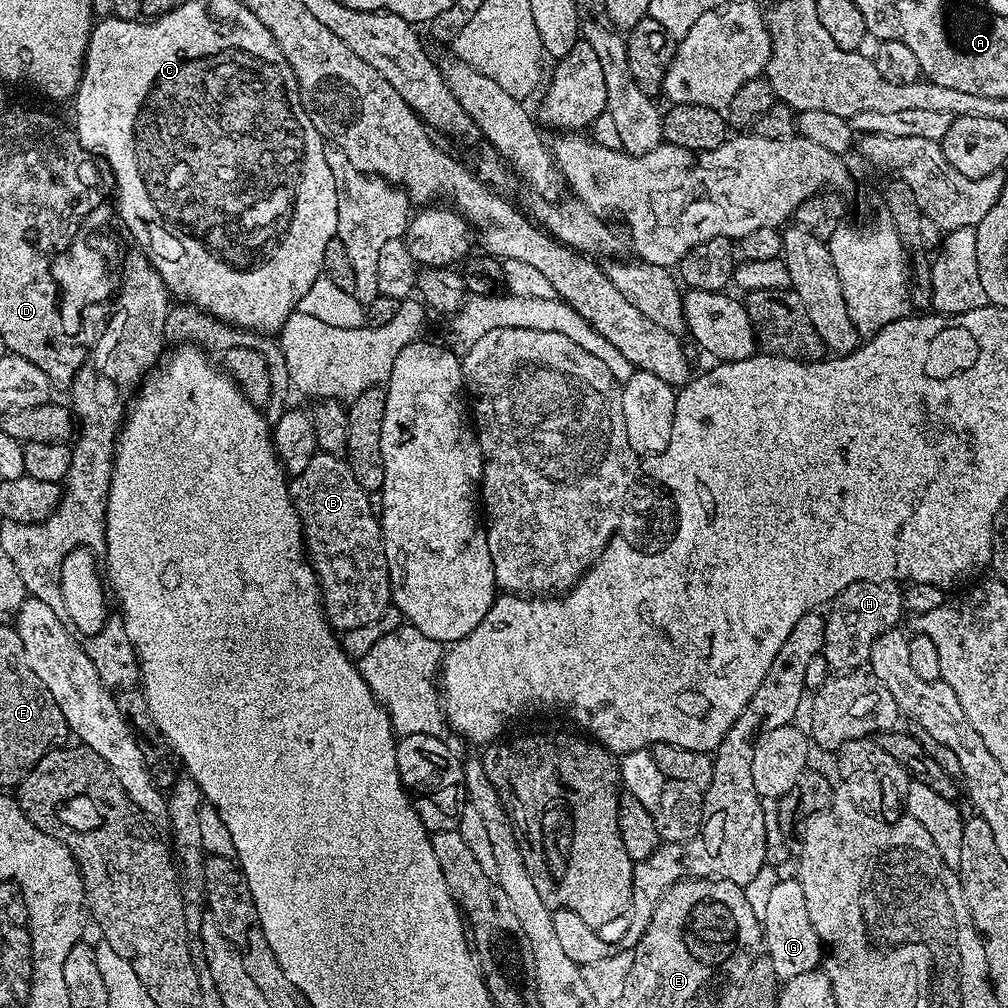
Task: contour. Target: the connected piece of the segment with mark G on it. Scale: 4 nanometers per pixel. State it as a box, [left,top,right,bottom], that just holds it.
[762,879,822,981]

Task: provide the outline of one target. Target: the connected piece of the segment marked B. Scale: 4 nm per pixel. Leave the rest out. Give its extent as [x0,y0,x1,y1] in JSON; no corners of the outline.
[288,451,392,633]

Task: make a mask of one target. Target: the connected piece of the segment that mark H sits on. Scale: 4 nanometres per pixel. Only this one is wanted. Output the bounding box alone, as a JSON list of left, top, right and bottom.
[823,580,905,673]

